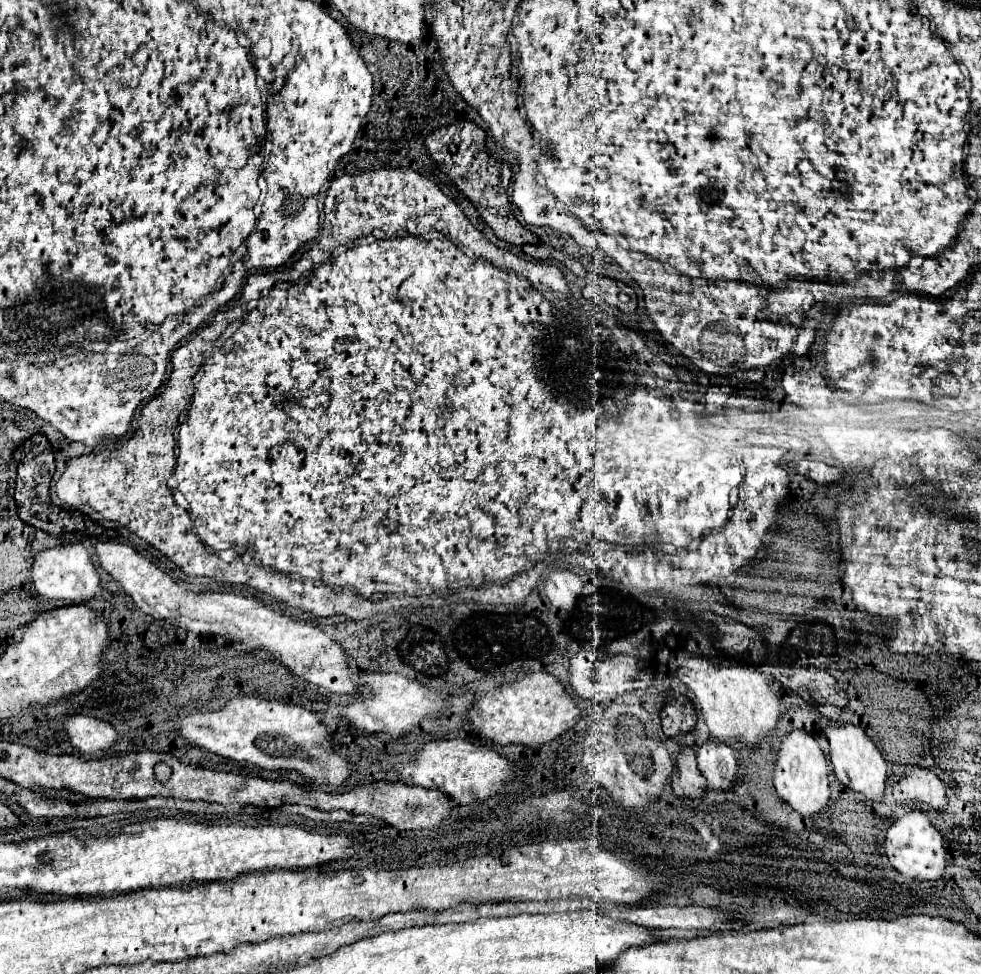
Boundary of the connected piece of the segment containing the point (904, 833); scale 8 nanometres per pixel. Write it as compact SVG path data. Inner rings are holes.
M910 811L902 819L894 821L886 835L886 857L890 865L912 881L936 881L942 877L946 867L946 849L942 835L932 827L930 819L922 811Z

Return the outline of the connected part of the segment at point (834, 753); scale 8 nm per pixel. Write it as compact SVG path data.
M836 723L826 729L826 737L830 743L830 757L832 757L834 775L838 777L838 781L856 793L862 793L870 801L882 801L886 779L888 779L888 763L884 761L876 745L866 737L866 733L856 725Z

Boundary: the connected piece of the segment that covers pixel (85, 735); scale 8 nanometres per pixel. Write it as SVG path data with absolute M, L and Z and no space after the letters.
M72 715L66 717L62 723L66 727L70 743L82 753L92 753L96 757L102 757L120 739L110 723L98 721L94 717Z

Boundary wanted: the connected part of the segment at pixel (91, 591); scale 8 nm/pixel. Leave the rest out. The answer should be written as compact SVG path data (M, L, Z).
M74 537L58 541L52 547L40 549L34 555L34 561L32 561L32 581L34 581L36 591L42 597L62 599L64 603L76 603L76 605L94 599L102 591L98 573L96 573L96 569L92 565L92 559L90 559L90 553Z

